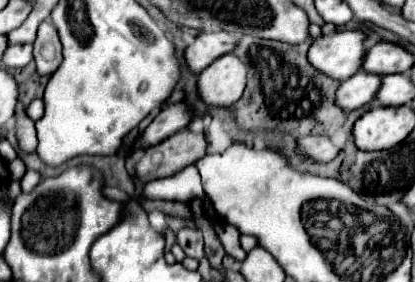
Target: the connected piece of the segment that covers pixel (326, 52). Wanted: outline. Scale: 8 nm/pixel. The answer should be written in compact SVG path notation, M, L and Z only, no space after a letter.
M341 30L331 36L319 36L309 48L309 62L323 74L333 80L347 80L361 70L365 58L365 40L363 30Z

